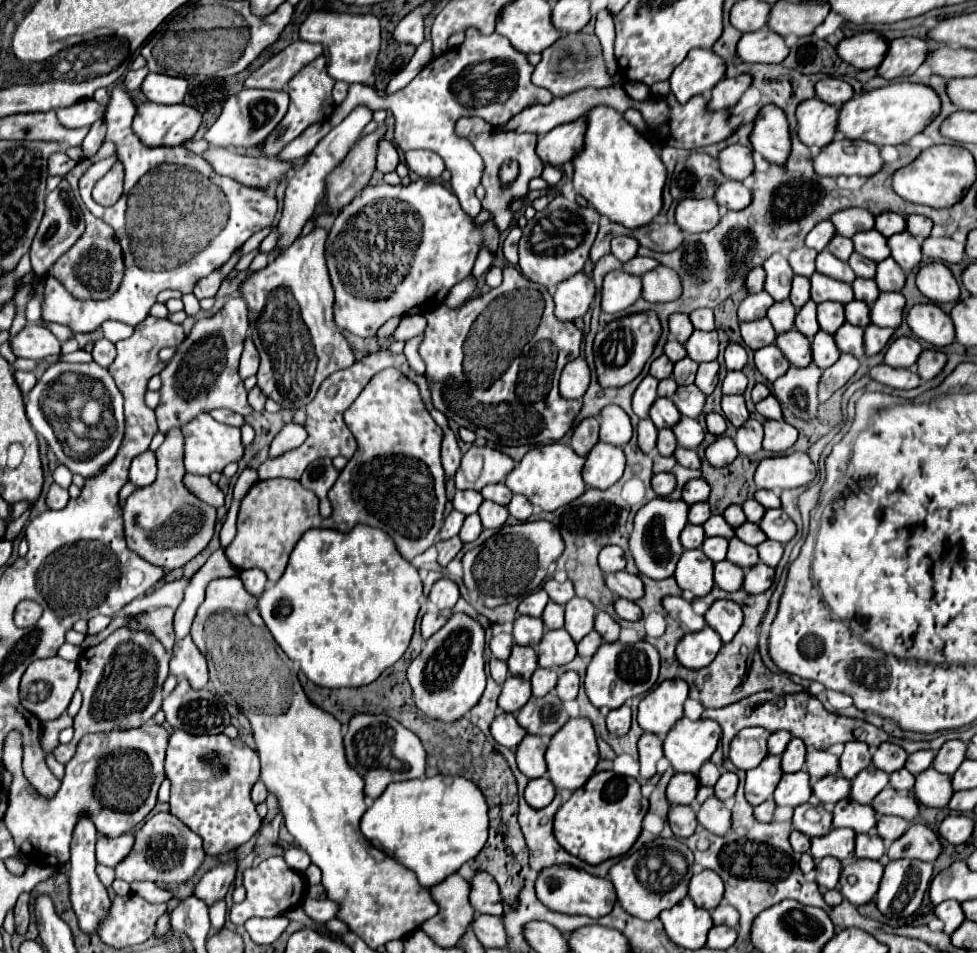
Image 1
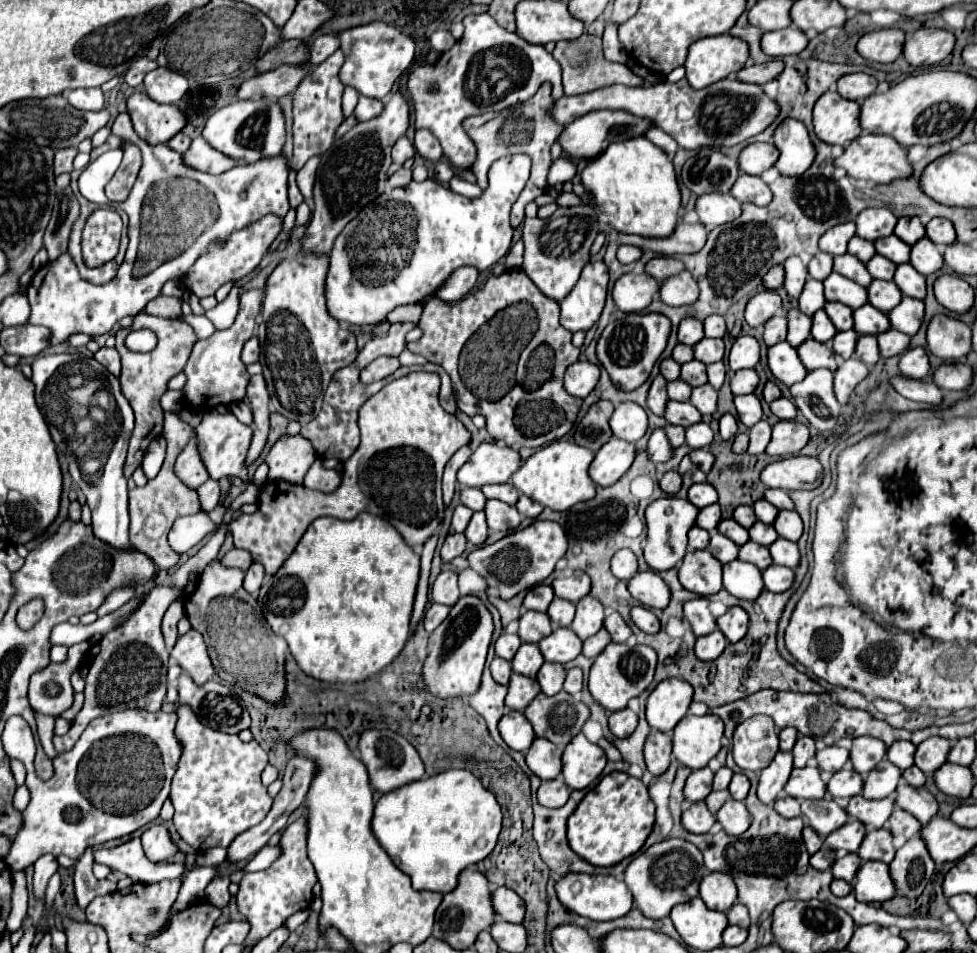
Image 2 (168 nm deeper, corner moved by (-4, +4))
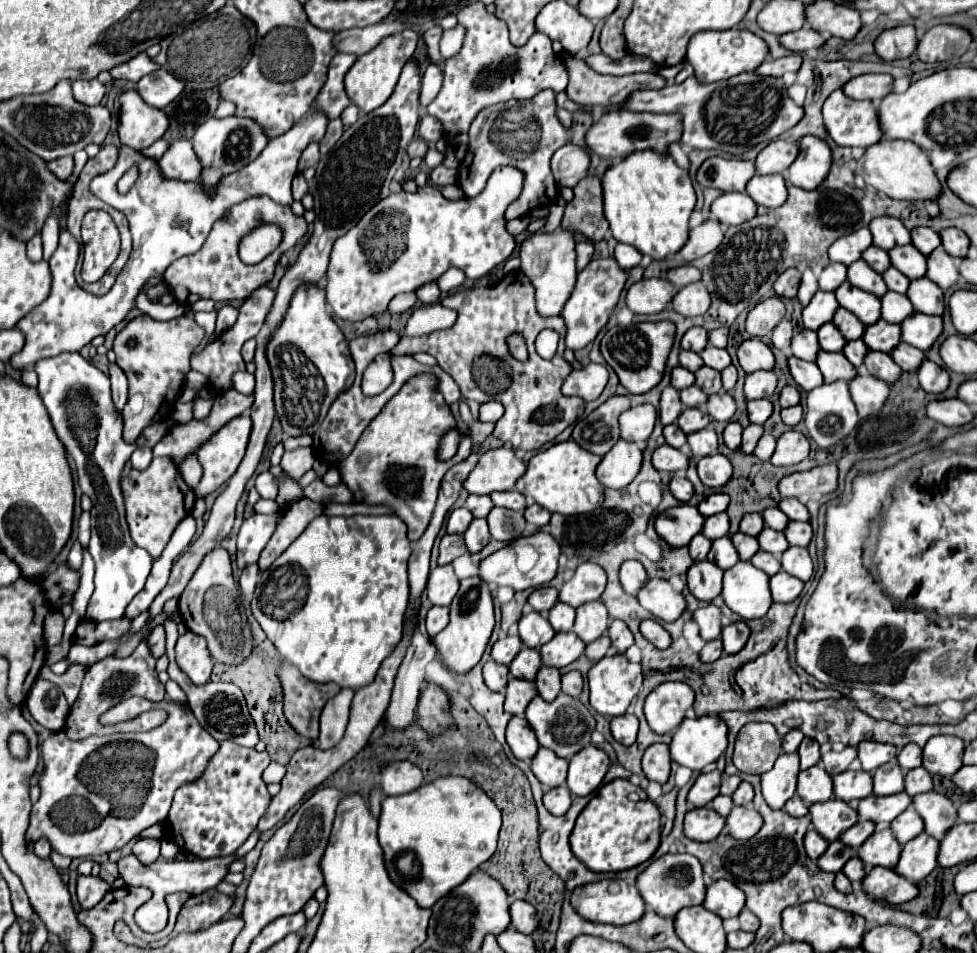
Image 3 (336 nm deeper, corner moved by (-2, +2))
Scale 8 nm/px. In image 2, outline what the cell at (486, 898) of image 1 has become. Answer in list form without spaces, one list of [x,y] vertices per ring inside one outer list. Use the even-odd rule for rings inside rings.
[[[498,886],[492,890],[492,906],[496,914],[512,924],[520,924],[524,918],[524,902],[506,886]]]

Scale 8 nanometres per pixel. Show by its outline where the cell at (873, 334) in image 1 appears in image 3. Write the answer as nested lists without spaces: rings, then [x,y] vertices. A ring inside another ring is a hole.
[[[902,342],[892,354],[890,354],[906,372],[916,372],[922,364],[922,360],[926,360],[926,354],[906,342]]]

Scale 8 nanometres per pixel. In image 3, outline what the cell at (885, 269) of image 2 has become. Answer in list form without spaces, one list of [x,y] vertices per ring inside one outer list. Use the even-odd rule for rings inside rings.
[[[894,266],[888,268],[882,276],[884,276],[884,280],[886,280],[886,284],[888,284],[890,290],[894,290],[894,292],[898,292],[898,294],[906,294],[906,292],[908,292],[910,280],[908,280],[906,276],[902,276],[902,272],[898,272]]]

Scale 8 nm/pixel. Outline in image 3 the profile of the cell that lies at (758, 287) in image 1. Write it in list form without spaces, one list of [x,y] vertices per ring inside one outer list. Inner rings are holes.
[[[788,268],[786,272],[782,272],[774,284],[774,290],[780,298],[794,298],[798,292],[798,284],[800,284],[802,272],[798,268]]]

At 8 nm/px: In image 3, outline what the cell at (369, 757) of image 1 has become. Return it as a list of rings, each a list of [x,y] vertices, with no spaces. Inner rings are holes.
[[[394,762],[382,770],[380,786],[386,796],[400,796],[416,790],[422,784],[422,770],[412,762]]]

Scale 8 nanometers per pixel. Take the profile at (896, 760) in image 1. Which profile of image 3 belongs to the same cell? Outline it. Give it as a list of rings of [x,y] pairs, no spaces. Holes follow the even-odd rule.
[[[916,744],[904,746],[904,748],[900,750],[900,754],[898,754],[898,762],[900,762],[900,766],[902,766],[904,772],[922,766],[922,748],[916,746]]]

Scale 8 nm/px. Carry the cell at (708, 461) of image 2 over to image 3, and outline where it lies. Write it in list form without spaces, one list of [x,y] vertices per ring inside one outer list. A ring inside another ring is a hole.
[[[712,454],[704,456],[698,462],[698,474],[704,486],[708,488],[722,488],[722,484],[728,484],[732,476],[732,464],[724,454]]]

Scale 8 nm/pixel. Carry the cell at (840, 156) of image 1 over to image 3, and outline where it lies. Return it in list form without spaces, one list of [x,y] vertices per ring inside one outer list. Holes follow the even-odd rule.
[[[884,138],[870,146],[858,160],[858,172],[864,176],[868,186],[884,192],[892,200],[938,200],[938,196],[942,196],[942,184],[930,164],[928,152],[910,140]]]

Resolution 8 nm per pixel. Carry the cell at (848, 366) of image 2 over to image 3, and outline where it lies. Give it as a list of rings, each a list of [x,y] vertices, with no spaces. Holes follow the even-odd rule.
[[[860,372],[852,382],[850,382],[850,396],[856,404],[856,410],[860,418],[866,418],[870,414],[876,414],[882,410],[890,396],[890,386],[868,372]]]

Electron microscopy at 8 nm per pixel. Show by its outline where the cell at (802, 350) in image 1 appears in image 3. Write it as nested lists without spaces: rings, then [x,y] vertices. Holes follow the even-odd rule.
[[[820,352],[816,360],[818,368],[822,370],[824,382],[834,382],[834,380],[854,380],[858,376],[858,370],[842,356],[842,352]]]

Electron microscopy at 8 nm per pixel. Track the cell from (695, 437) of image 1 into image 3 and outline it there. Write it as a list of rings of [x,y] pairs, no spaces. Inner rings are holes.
[[[704,428],[704,430],[698,430],[698,432],[690,434],[688,444],[692,448],[694,458],[704,458],[704,456],[710,456],[710,454],[718,452],[718,436],[712,428]]]

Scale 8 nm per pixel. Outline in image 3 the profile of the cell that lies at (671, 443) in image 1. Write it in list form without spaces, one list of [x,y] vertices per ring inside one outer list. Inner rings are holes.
[[[668,424],[664,426],[664,438],[670,446],[674,448],[682,448],[686,444],[686,434],[678,428],[678,424]]]

